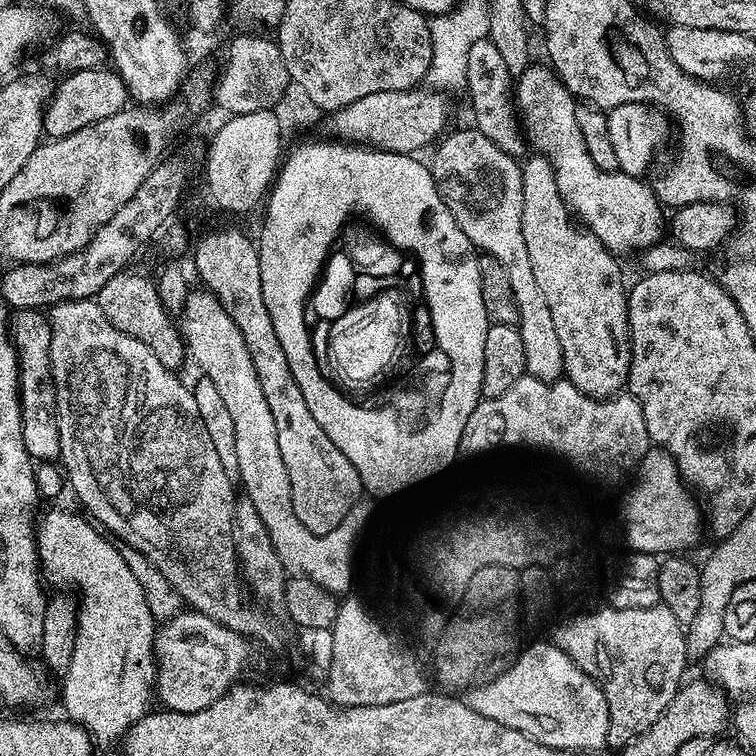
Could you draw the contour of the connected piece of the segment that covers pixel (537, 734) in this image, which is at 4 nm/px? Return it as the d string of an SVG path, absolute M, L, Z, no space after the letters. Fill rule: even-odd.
M540 640L537 644L532 644L527 648L528 645L517 655L516 659L512 661L512 665L497 680L492 680L488 684L479 684L476 688L471 689L467 693L466 703L474 710L478 710L478 714L482 714L486 718L490 718L496 722L502 722L506 726L510 726L514 730L526 734L530 739L542 742L551 748L561 748L562 750L570 750L574 754L580 754L580 752L592 752L595 748L602 747L608 740L608 732L611 733L613 731L613 726L612 715L608 709L608 698L604 693L601 681L593 673L584 671L576 661L570 658L570 654L563 652L555 642L548 641L547 644L546 641Z

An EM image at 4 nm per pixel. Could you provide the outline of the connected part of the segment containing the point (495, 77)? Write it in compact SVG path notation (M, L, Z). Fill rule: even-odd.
M488 36L478 39L470 48L470 54L467 55L465 89L470 96L474 118L472 122L479 132L485 134L486 138L511 156L525 157L528 152L528 143L515 106L514 78L496 44Z

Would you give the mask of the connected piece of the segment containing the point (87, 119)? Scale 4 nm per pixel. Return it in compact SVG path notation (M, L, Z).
M111 67L91 68L90 70L78 70L69 72L63 77L64 81L59 81L52 93L52 99L48 101L48 107L44 110L44 136L55 138L74 134L82 126L90 126L94 122L102 122L102 118L110 118L110 114L118 114L126 107L129 107L130 97L128 95L128 86L119 72Z

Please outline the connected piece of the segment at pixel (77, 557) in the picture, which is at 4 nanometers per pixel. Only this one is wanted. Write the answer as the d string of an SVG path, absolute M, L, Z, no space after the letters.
M56 508L39 517L36 549L40 552L43 579L49 585L69 584L72 588L80 588L74 658L70 658L70 670L62 677L64 708L68 711L65 713L70 720L82 725L93 741L100 743L101 740L104 744L111 740L119 741L133 724L148 715L148 703L154 700L156 686L158 620L152 614L138 578L134 578L134 570L126 566L123 551L115 546L117 547L87 515L79 516L76 512Z

